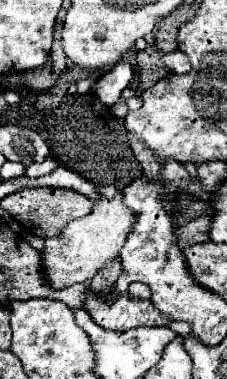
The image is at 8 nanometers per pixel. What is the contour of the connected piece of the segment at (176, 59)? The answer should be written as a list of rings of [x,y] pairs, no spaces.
[[[170,51],[170,53],[166,53],[164,55],[164,63],[166,63],[166,67],[172,71],[172,73],[188,73],[188,69],[190,69],[190,61],[188,61],[188,57],[186,57],[186,53],[182,53],[182,51]]]

